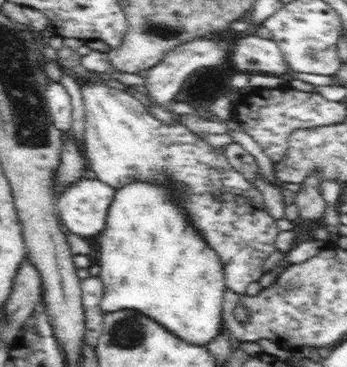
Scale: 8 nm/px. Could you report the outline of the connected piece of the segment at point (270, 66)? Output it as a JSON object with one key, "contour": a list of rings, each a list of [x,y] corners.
{"contour":[[[255,35],[238,37],[232,42],[230,59],[240,71],[250,75],[262,73],[287,78],[290,72],[278,44],[272,39]]]}

